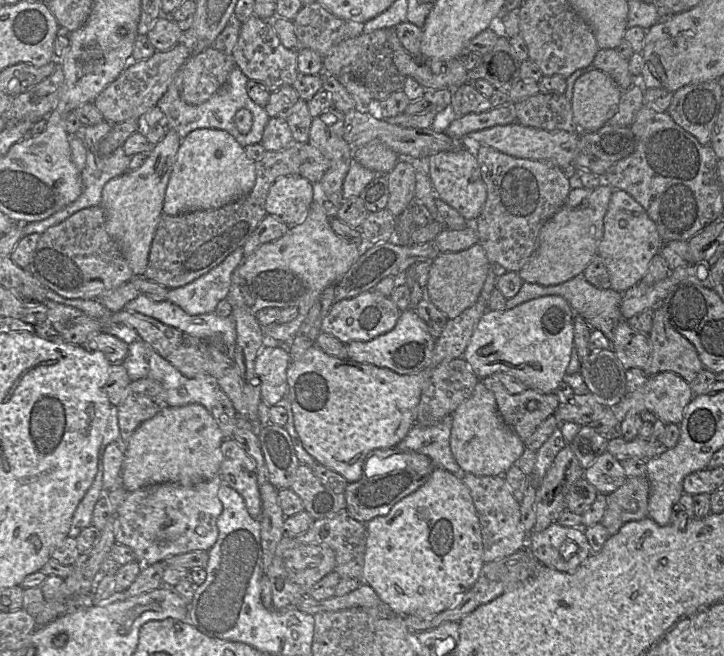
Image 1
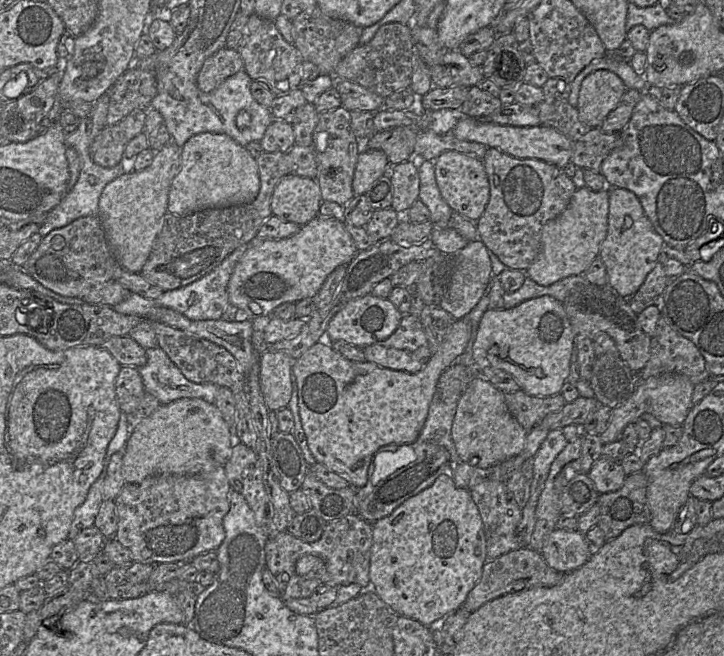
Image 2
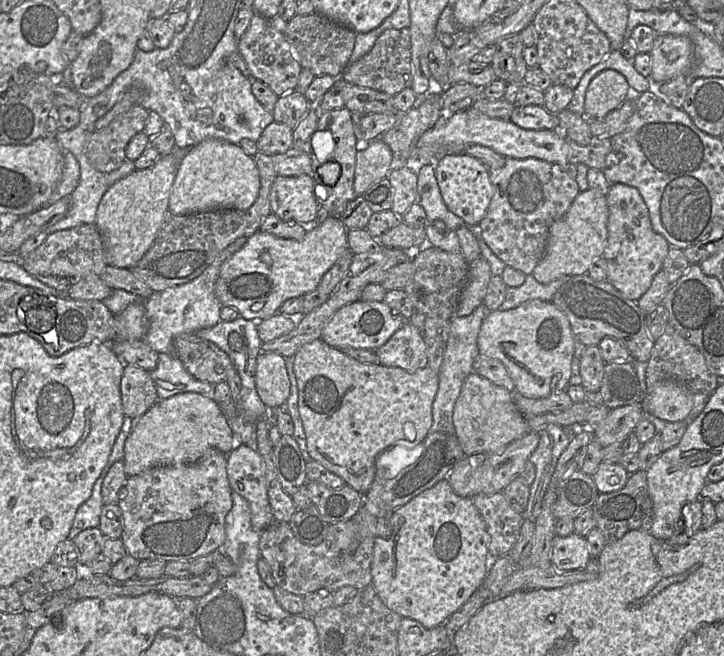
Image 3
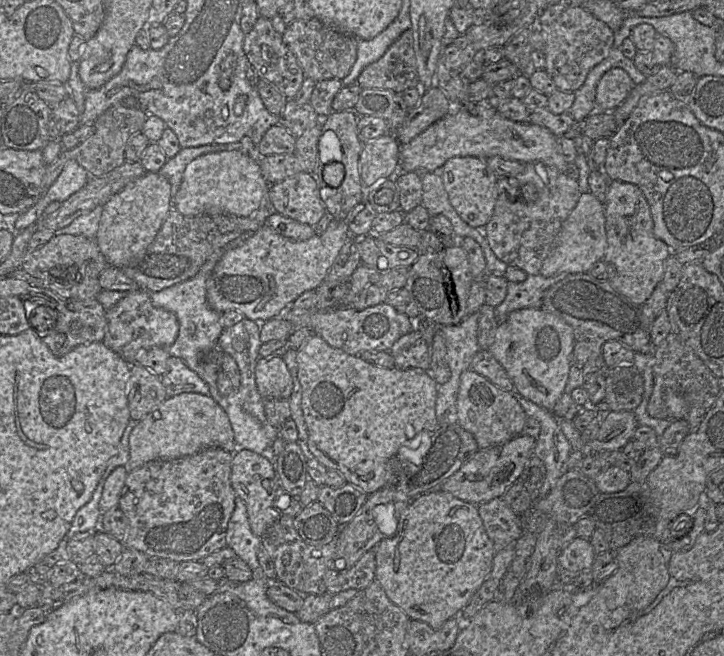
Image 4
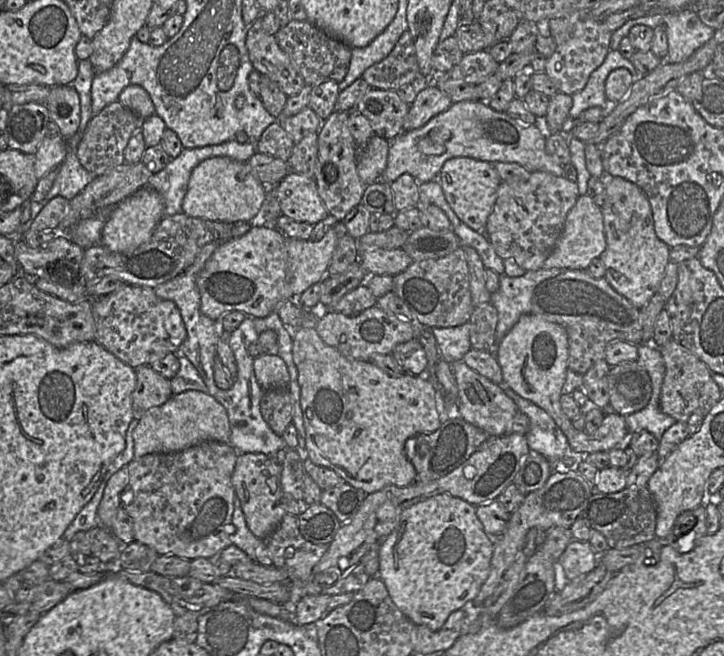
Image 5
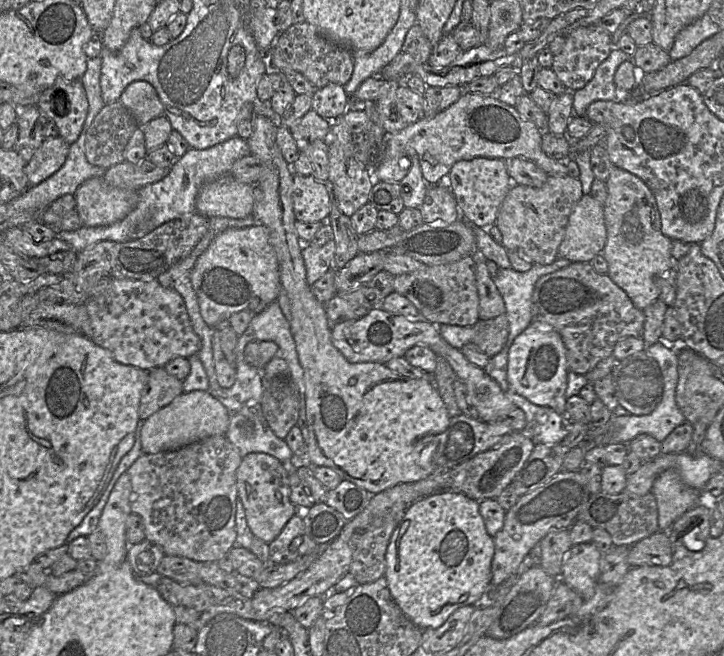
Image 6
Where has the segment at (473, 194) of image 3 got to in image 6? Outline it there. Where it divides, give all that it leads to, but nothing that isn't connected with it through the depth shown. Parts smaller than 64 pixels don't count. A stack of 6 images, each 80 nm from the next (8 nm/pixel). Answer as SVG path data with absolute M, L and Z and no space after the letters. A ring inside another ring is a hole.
M474 158L454 163L437 185L448 188L455 202L457 218L472 229L472 226L483 228L494 225L497 212L513 183L504 160Z

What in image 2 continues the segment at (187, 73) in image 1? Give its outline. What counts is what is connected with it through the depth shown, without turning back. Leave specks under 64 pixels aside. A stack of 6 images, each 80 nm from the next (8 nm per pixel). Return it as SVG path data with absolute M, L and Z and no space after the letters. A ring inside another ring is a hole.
M222 48L204 61L197 75L197 86L202 92L211 92L225 79L242 70L244 62L238 51Z

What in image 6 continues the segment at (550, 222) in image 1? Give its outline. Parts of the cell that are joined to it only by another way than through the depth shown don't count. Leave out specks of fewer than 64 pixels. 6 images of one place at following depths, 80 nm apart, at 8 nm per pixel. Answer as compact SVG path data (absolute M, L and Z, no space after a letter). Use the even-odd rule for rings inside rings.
M583 195L571 215L565 236L558 248L558 258L573 262L590 262L596 255L602 254L606 244L606 227L603 206L590 195Z

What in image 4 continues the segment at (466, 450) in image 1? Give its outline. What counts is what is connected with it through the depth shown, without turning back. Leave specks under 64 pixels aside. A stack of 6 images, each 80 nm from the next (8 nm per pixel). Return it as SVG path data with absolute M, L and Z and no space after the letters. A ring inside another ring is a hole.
M471 369L462 372L456 401L457 423L471 433L479 447L502 445L522 434L527 415L515 397Z

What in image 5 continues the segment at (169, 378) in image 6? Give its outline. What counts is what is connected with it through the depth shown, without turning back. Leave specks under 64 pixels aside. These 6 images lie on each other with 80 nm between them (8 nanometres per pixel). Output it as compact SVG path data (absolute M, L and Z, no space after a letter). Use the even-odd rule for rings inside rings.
M149 365L134 369L136 386L132 393L132 413L133 417L139 420L146 411L164 404L173 394L170 380L154 371Z

